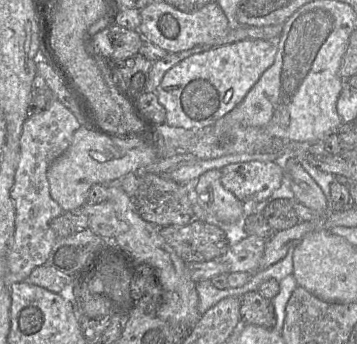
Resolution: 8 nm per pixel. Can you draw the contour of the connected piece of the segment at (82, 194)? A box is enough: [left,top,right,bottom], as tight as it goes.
[47,123,198,212]

